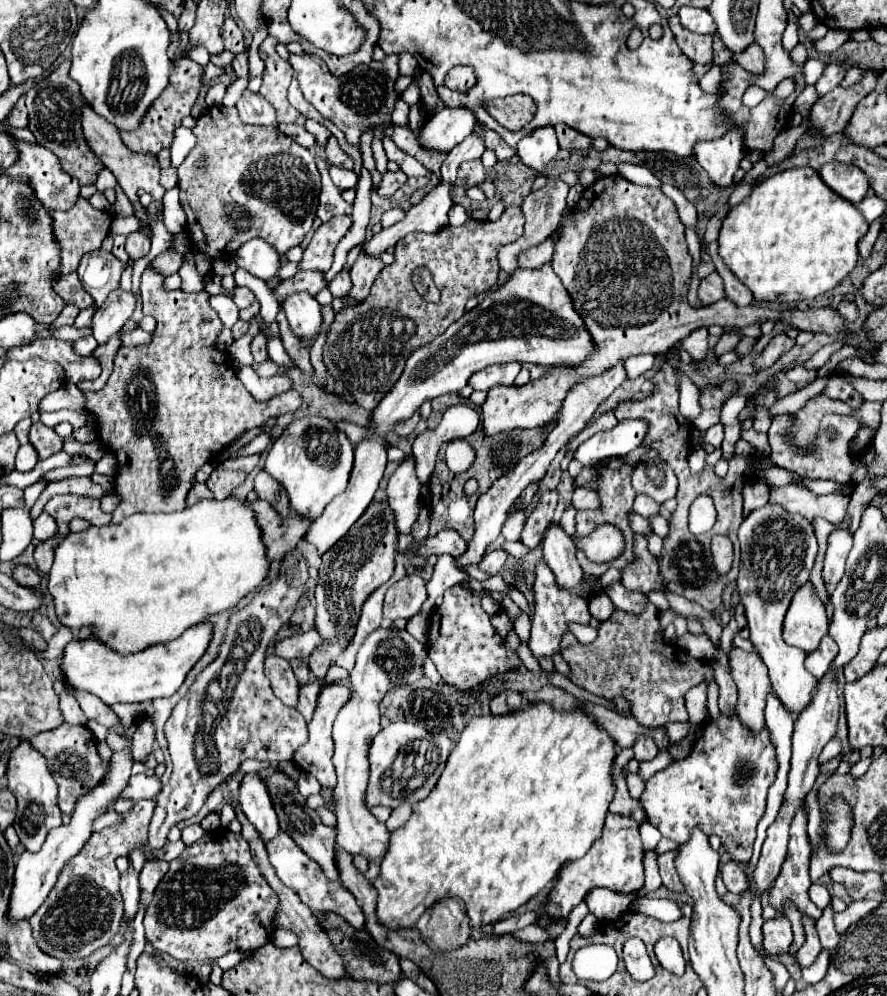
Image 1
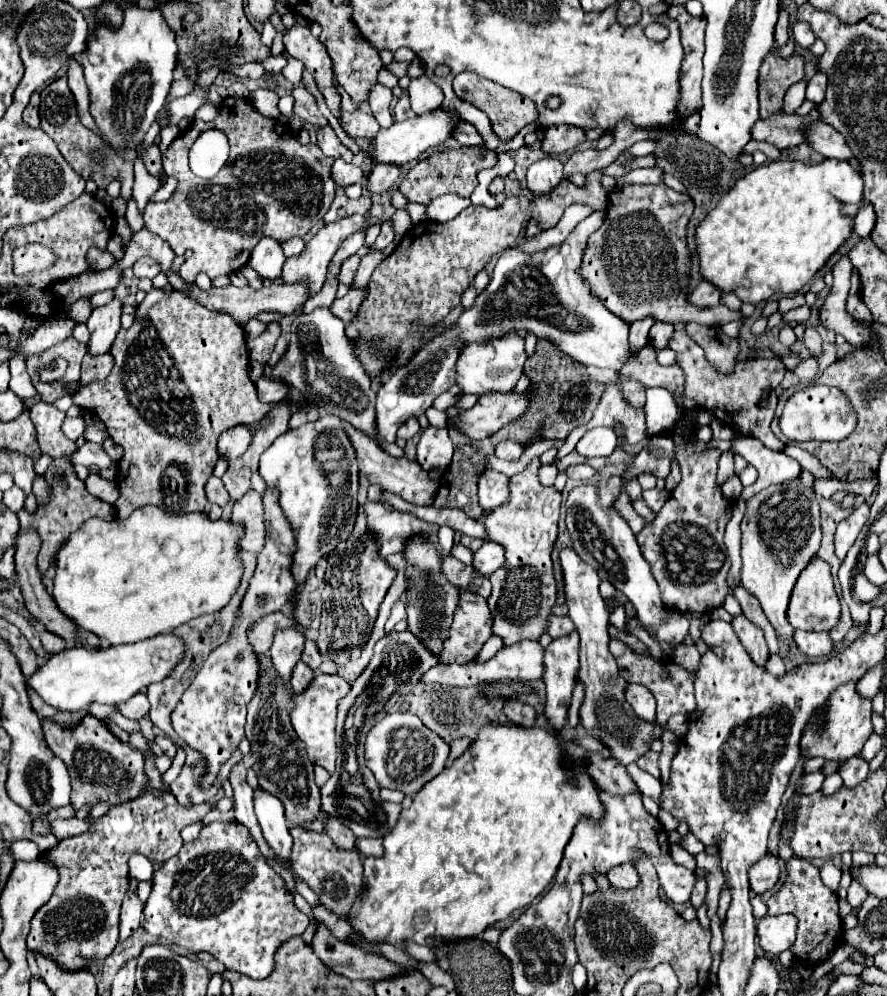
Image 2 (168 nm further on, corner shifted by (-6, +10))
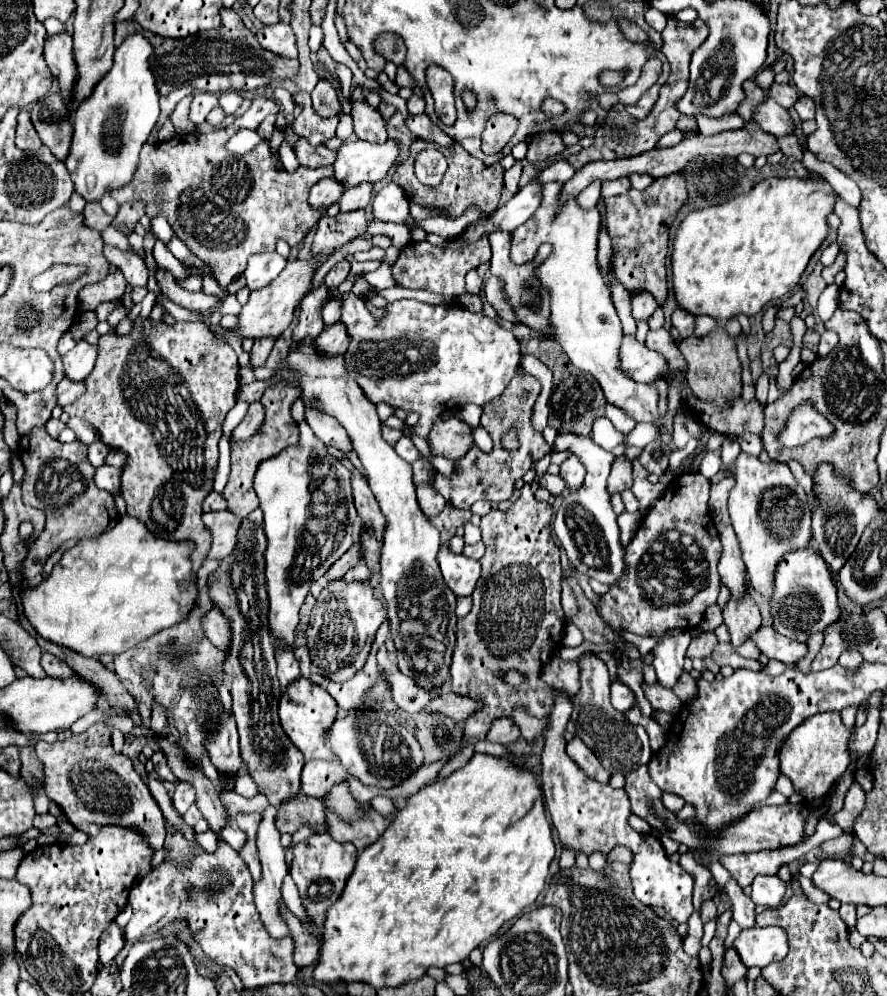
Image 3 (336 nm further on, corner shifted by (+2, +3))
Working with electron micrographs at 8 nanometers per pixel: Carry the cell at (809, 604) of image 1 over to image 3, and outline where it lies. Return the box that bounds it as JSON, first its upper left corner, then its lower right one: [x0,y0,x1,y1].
[770,545,840,641]

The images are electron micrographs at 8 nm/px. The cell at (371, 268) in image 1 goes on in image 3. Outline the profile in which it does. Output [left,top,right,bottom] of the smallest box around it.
[316,321,348,355]

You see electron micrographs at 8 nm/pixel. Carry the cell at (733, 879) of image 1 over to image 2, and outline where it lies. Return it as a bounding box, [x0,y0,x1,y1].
[750,856,780,894]

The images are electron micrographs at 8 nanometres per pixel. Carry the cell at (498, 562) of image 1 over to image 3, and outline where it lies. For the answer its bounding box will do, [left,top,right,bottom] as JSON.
[438,547,480,595]

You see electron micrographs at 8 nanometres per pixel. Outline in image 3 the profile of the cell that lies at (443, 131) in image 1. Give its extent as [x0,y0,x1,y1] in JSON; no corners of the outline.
[334,139,400,187]

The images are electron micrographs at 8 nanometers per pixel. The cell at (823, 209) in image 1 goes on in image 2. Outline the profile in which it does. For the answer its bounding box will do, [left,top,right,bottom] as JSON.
[696,158,862,304]

